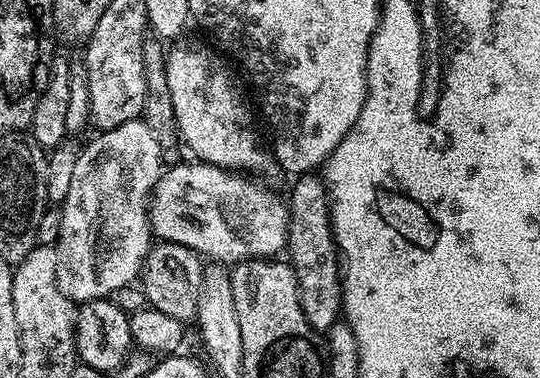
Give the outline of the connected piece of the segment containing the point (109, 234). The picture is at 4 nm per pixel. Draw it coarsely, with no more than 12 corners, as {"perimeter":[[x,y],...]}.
{"perimeter":[[144,119],[98,137],[60,202],[74,303],[141,276],[163,176]]}

